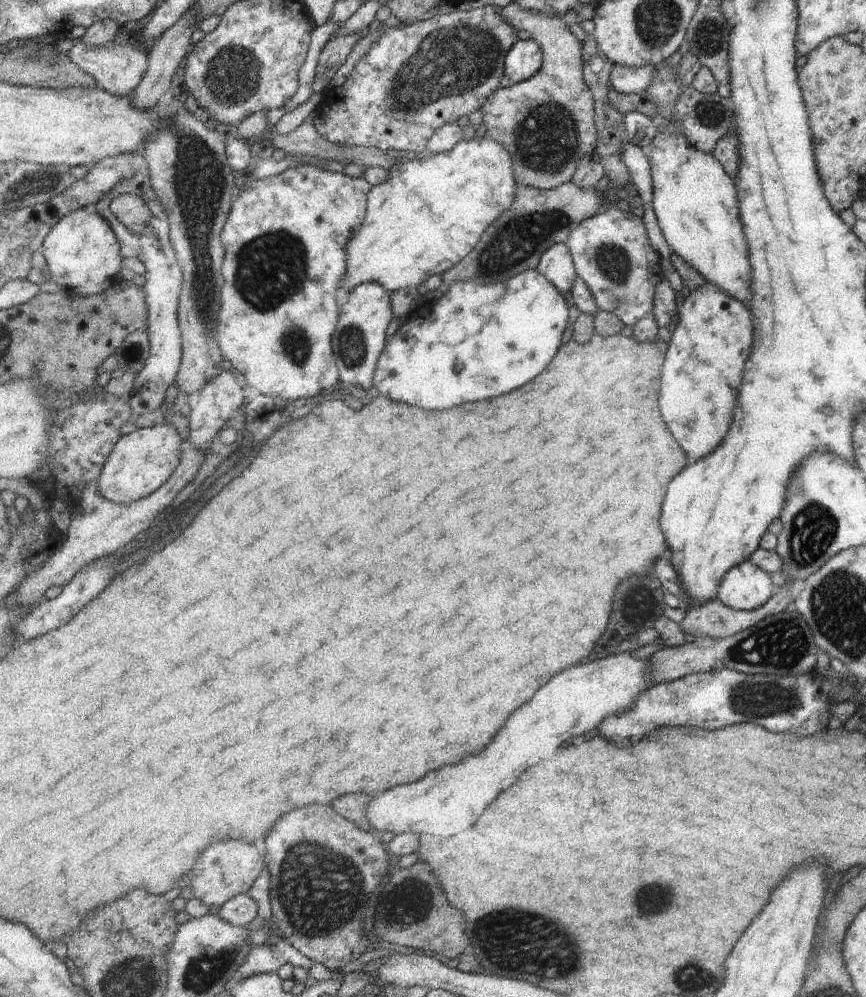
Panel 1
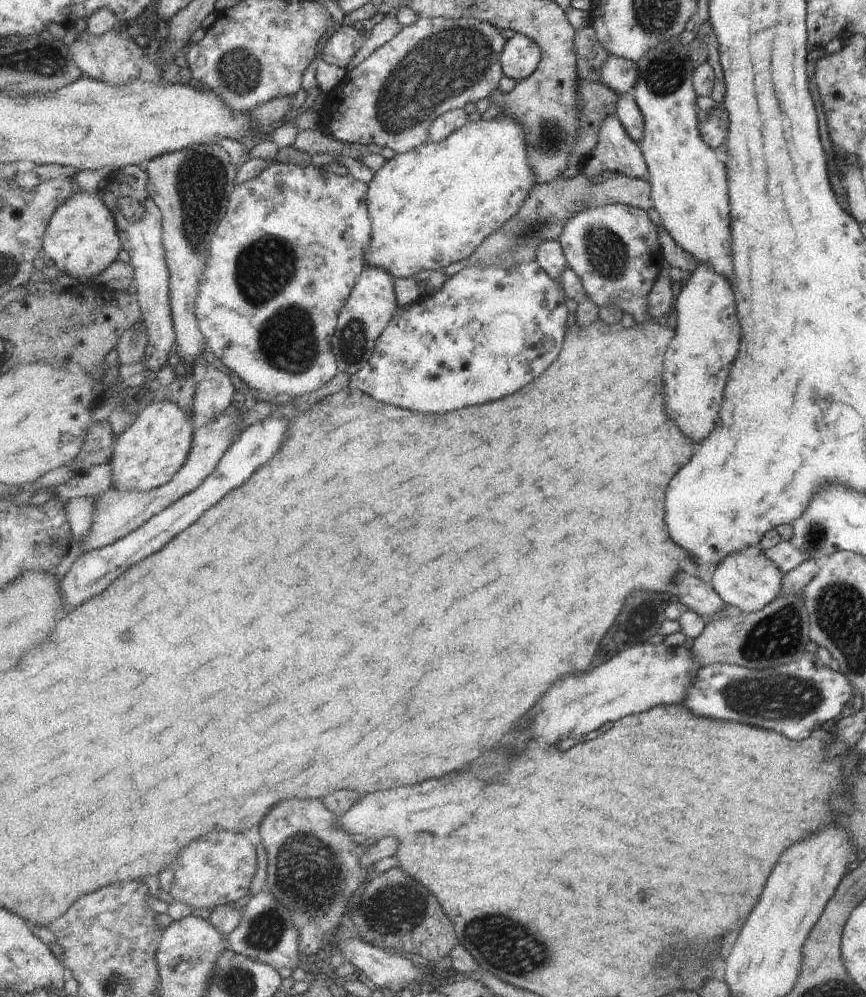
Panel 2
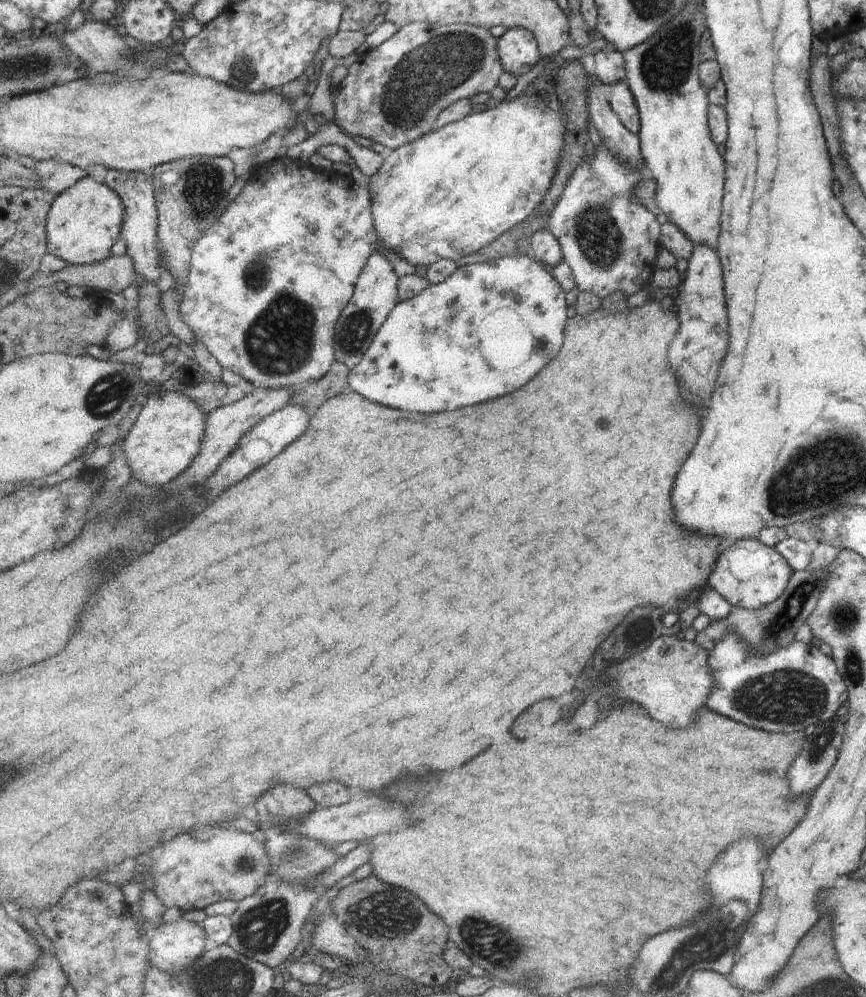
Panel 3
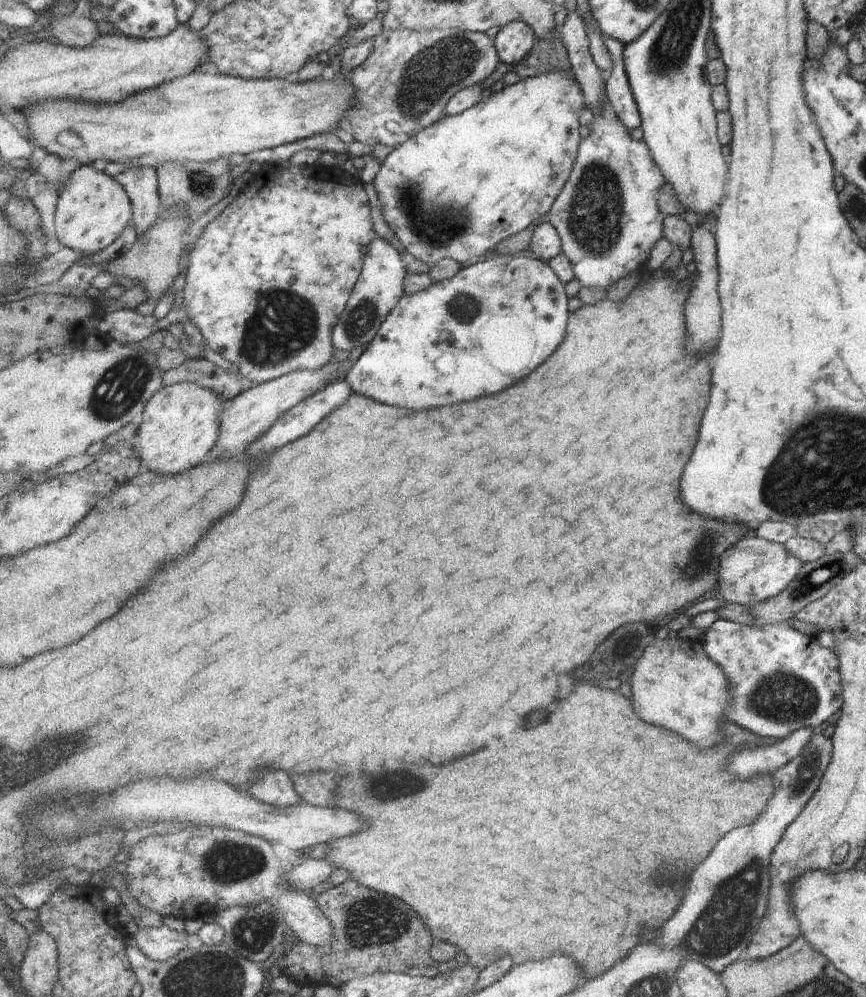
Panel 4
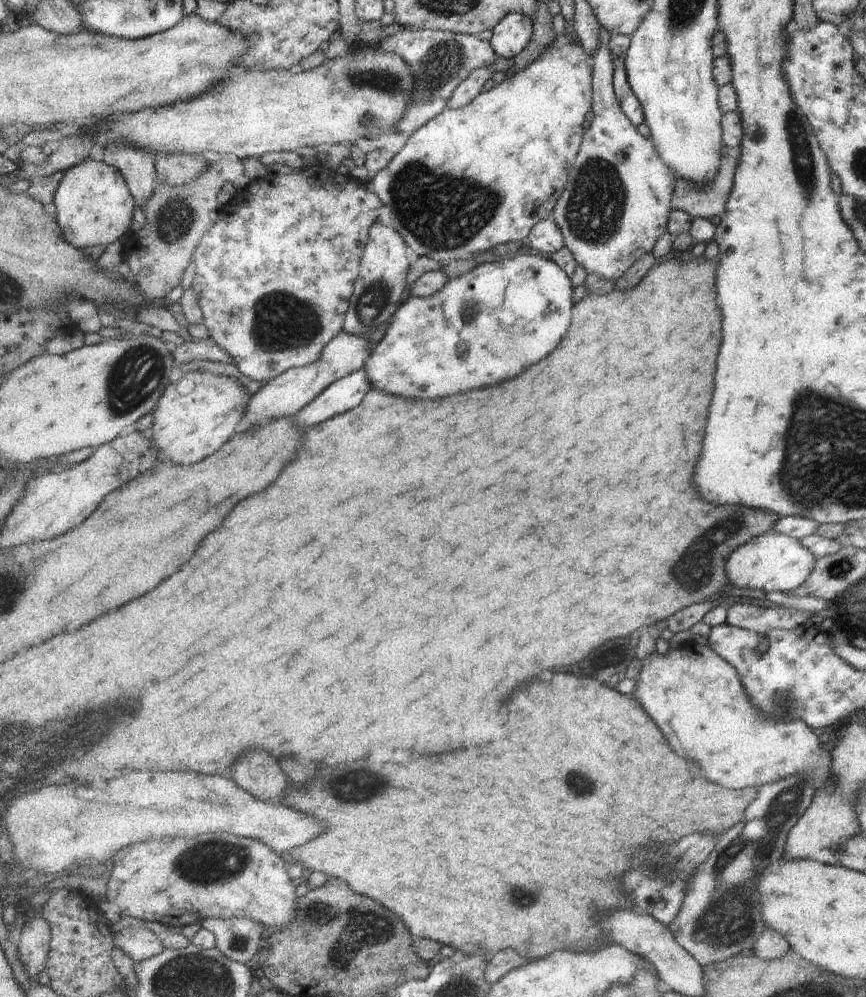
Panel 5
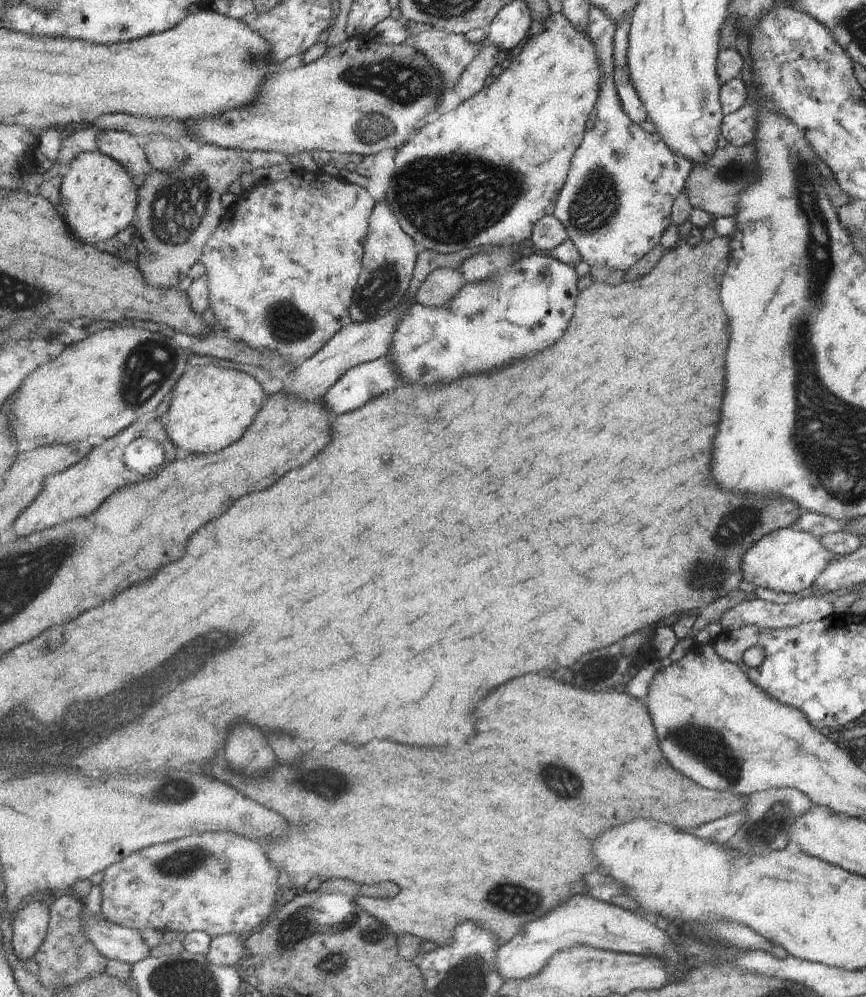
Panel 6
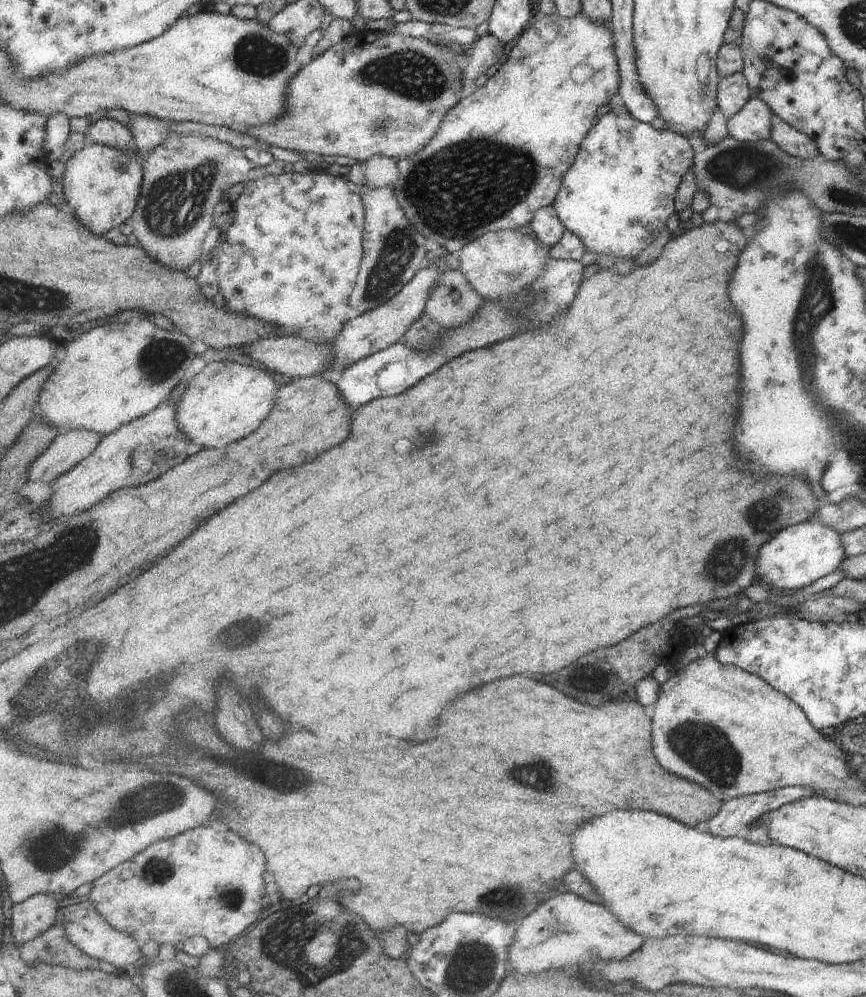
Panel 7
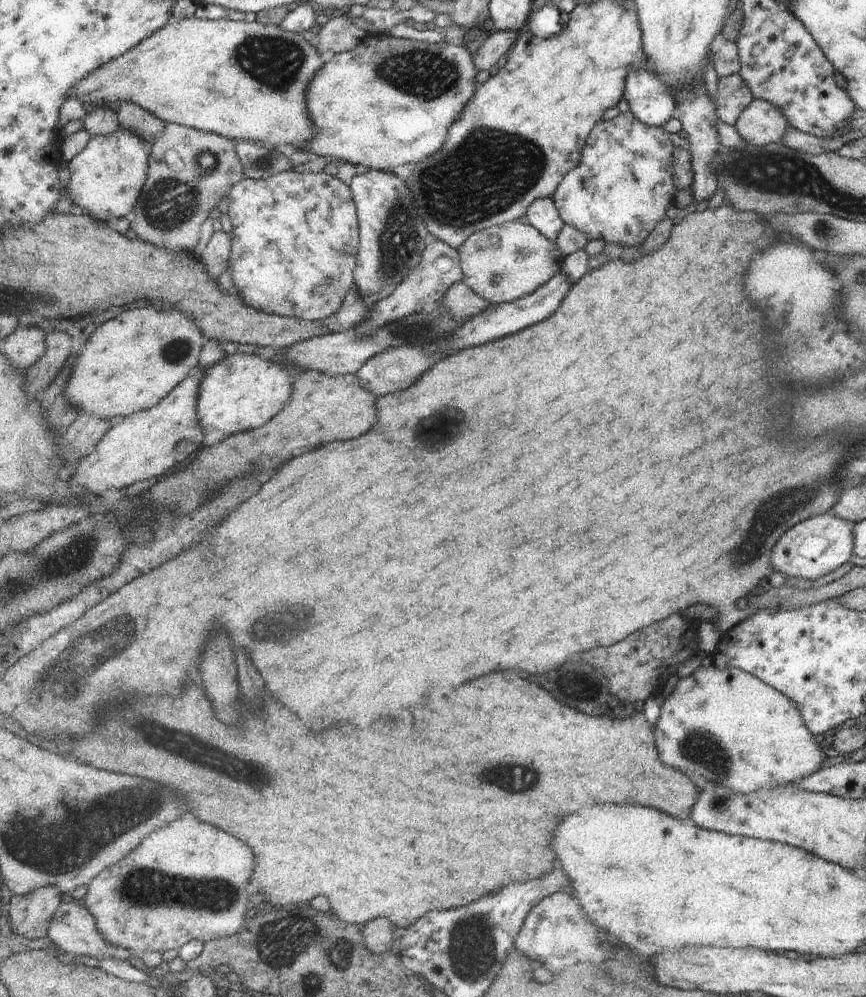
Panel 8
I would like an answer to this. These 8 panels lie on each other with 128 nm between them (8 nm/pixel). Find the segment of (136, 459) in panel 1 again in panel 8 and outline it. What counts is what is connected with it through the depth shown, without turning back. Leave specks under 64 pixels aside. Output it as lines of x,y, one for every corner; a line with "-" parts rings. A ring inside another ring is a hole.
250,353
228,355
211,367
201,380
197,414
205,434
219,430
228,437
261,428
285,410
293,398
296,372

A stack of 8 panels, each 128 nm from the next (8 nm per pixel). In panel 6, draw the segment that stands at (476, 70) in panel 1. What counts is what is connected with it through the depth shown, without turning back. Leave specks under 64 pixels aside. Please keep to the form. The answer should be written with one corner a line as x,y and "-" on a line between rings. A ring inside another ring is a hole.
421,28
419,33
405,40
405,44
417,48
439,70
445,91
455,90
461,74
475,58
479,58
484,43
475,44
465,35
435,28

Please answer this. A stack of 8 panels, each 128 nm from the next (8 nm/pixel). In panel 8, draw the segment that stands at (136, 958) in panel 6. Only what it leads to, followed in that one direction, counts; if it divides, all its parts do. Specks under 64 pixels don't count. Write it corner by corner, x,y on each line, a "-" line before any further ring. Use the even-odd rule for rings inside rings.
68,898
59,906
55,918
51,921
49,936
53,942
59,946
59,949
74,956
93,956
99,961
103,956
111,956
111,958
117,958
117,960
123,960
123,962
133,956
129,950
109,944
109,942
103,938
103,934
99,931
97,920
95,920
93,914
89,912
86,905
79,905
77,902
73,902
72,899

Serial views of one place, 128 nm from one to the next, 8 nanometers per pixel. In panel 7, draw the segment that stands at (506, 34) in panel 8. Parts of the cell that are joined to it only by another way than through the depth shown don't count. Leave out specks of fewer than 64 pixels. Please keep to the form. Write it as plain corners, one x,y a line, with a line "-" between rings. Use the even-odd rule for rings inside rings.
484,33
473,44
471,58
463,63
463,84
474,82
479,76
487,74
503,56
509,47
495,36

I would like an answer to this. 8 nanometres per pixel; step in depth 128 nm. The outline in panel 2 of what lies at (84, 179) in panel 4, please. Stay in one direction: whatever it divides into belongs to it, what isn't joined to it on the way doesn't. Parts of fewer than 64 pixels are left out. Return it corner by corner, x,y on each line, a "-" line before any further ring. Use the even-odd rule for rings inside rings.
81,190
75,198
69,198
63,206
57,208
49,222
44,236
43,255
53,263
60,274
76,278
82,284
90,284
93,278
103,274
122,249
115,214
96,193

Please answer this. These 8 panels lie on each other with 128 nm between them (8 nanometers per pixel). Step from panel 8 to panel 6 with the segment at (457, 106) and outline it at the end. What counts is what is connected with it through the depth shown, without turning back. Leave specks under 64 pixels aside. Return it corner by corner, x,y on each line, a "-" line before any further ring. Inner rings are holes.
370,36
364,39
354,37
335,45
314,63
267,76
253,104
227,110
215,118
197,118
187,126
190,138
201,142
201,145
214,144
249,152
275,151
285,155
325,150
364,157
406,145
413,133
418,131
417,124
423,118
433,118
435,108
443,99
443,92
445,84
439,70
417,48
405,43
397,46
379,44

